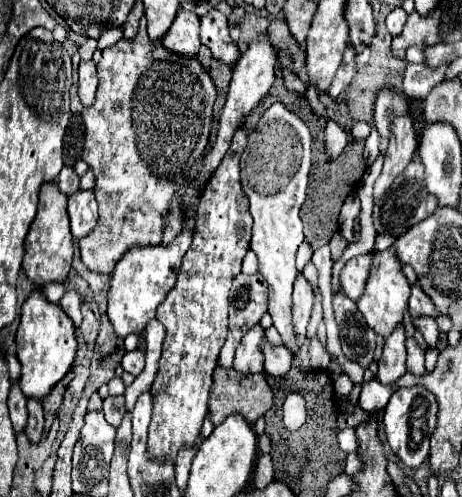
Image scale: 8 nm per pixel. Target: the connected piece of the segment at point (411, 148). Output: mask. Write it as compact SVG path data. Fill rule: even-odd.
M390 114L390 132L392 134L384 156L384 166L374 184L374 198L380 198L388 190L388 184L392 184L392 180L410 164L418 148L418 138L408 114Z

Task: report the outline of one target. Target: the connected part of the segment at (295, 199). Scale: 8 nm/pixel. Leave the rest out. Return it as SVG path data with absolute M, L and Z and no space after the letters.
M280 102L272 104L264 116L260 118L258 126L248 134L248 146L242 154L240 162L240 184L242 192L246 194L250 202L250 212L254 218L252 226L252 238L250 238L250 250L258 256L258 272L266 278L270 286L270 304L268 304L268 314L272 316L272 324L280 332L282 340L292 346L292 314L290 314L290 304L292 304L292 284L296 280L296 252L298 246L304 240L302 234L302 220L300 220L300 206L306 198L306 186L308 186L308 172L310 172L310 132L308 126L290 110L286 110Z

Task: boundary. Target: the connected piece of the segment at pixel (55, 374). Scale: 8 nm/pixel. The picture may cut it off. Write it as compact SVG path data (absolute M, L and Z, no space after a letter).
M36 290L22 306L20 326L16 332L16 356L22 364L20 388L26 398L42 400L50 394L50 390L70 372L72 360L76 356L76 338L74 324L64 316L64 310L56 304L50 304L40 290Z

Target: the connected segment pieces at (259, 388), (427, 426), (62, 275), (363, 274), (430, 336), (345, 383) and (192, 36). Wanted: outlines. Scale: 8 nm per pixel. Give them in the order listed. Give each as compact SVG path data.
M216 366L214 384L210 388L210 404L208 404L210 420L212 420L214 426L222 424L230 414L240 414L240 416L244 416L244 420L254 424L272 406L274 406L274 394L272 394L272 388L266 382L264 374L240 376L240 372L236 372L236 370L226 370L226 368Z
M412 386L412 388L398 388L390 402L384 408L384 430L386 440L394 454L410 468L418 468L426 456L428 456L428 440L436 428L436 412L438 404L432 392L428 392L424 386Z
M48 182L40 188L38 194L38 210L36 210L36 218L30 224L30 230L24 238L24 248L26 248L26 256L22 262L22 270L24 274L34 282L34 284L52 284L52 282L64 282L68 278L70 272L70 264L72 264L72 234L70 234L70 220L68 220L68 212L64 208L64 200L66 194L56 192L56 184Z
M372 252L364 256L350 258L342 272L340 272L340 292L346 294L350 300L358 300L360 292L364 290L366 278L368 278L368 266L372 262Z
M416 318L414 320L414 326L424 334L424 340L428 344L428 348L436 348L438 334L440 334L436 320L434 318Z
M340 374L338 378L336 378L336 382L334 382L334 392L338 394L338 396L348 396L350 394L350 390L352 390L352 380L346 376L346 374Z
M180 8L174 24L168 30L168 36L162 38L162 46L168 52L180 54L180 56L196 56L200 48L198 30L200 30L198 16L194 12Z

